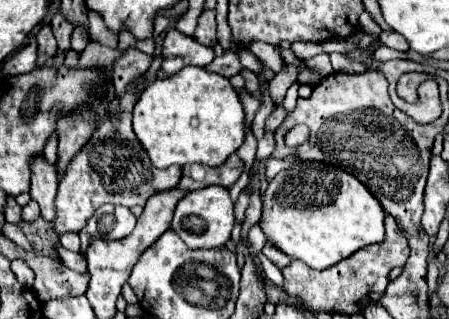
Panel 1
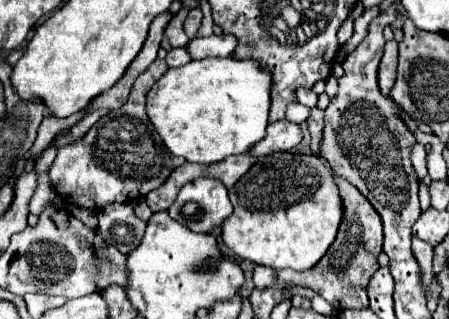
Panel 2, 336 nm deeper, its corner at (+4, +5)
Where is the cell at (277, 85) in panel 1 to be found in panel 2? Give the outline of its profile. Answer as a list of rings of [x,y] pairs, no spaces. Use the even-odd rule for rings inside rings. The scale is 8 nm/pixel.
[[[347,18],[343,25],[340,27],[337,36],[340,46],[345,44],[349,38],[352,36],[354,31],[354,20],[351,18]]]

